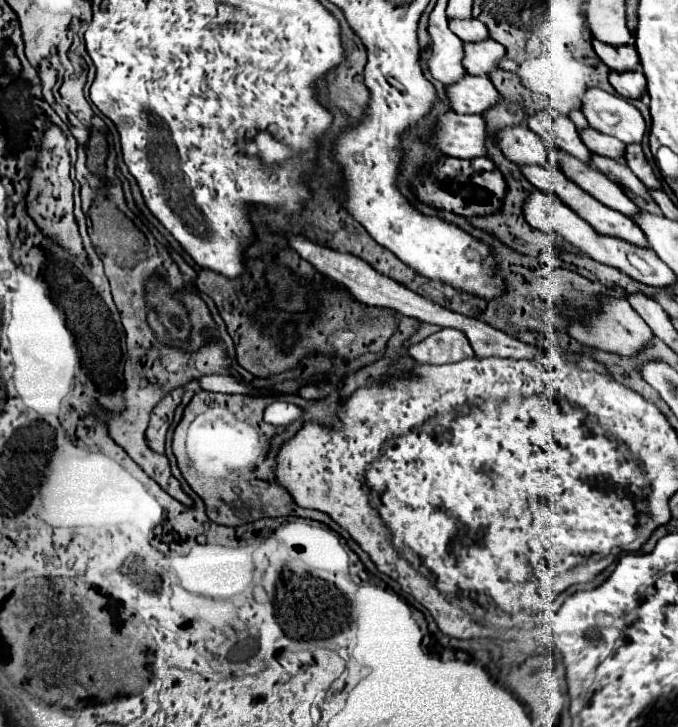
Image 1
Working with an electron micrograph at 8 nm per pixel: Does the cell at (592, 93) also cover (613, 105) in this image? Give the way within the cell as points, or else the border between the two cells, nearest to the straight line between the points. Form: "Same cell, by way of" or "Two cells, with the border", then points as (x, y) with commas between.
Same cell, by way of (603, 99)

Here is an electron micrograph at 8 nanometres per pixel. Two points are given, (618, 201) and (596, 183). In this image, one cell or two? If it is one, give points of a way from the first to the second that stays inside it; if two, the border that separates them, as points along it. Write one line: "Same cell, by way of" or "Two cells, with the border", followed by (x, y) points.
Same cell, by way of (607, 190)

